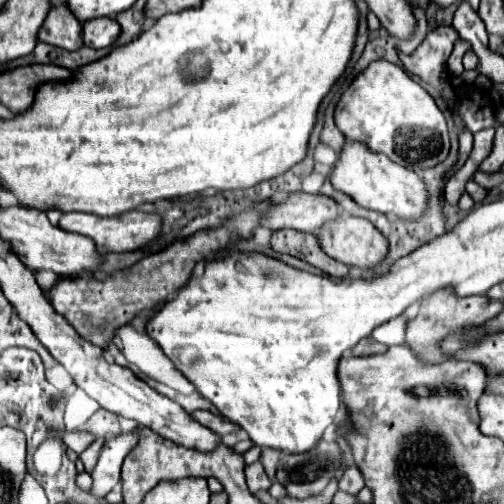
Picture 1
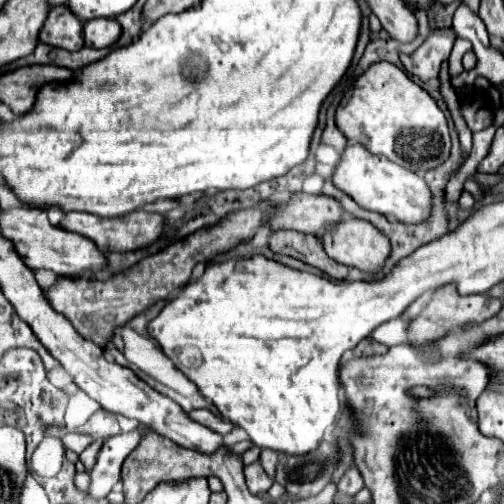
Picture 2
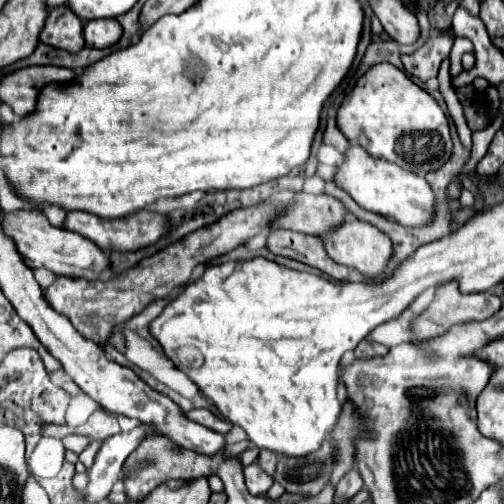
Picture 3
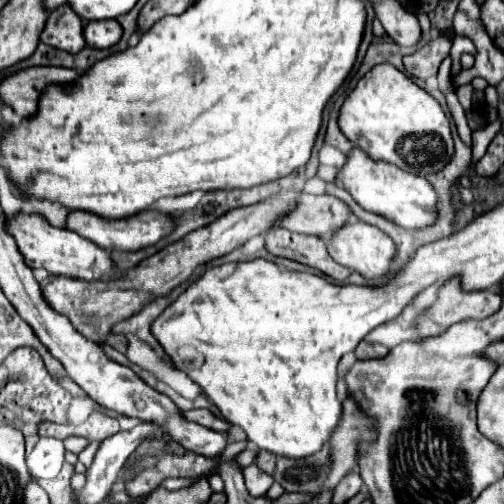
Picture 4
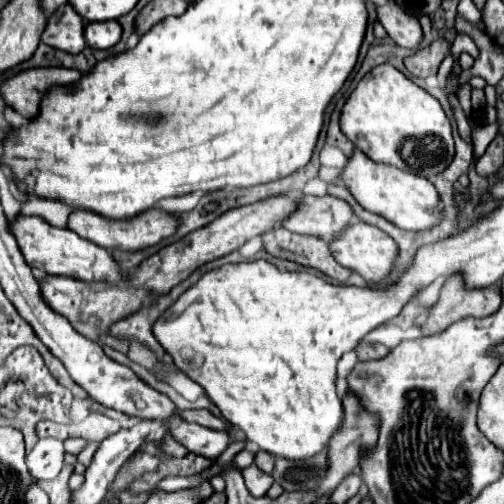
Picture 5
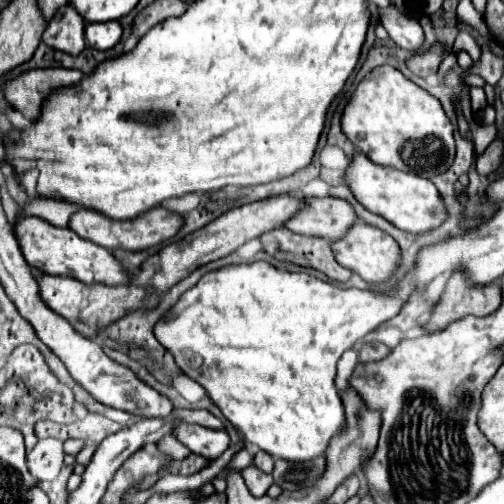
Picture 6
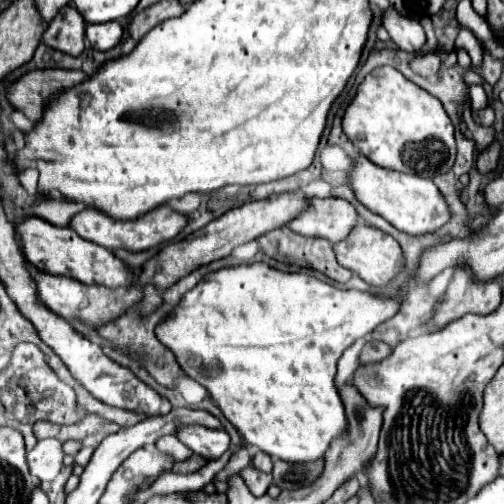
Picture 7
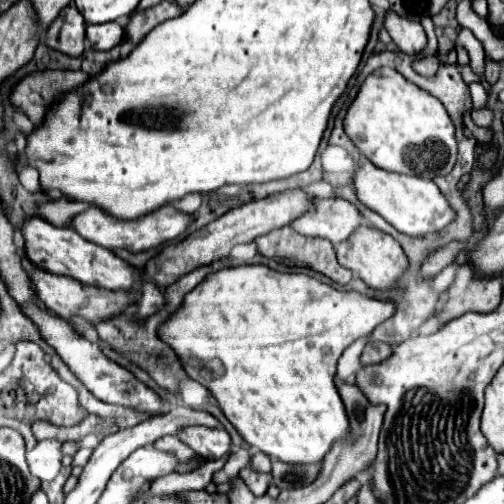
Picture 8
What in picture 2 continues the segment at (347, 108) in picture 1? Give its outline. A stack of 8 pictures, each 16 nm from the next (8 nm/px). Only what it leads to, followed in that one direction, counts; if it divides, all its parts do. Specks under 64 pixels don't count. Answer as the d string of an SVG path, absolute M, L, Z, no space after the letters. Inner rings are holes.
M390 62L372 64L348 92L336 110L336 126L350 144L364 144L374 156L386 156L420 176L448 160L452 150L448 120L436 100L402 68Z

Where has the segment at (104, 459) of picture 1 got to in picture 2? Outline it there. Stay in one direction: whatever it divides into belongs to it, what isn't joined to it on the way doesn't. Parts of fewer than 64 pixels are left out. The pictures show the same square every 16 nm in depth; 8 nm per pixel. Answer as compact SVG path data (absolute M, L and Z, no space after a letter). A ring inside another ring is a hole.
M138 426L132 432L122 432L116 434L108 440L104 440L94 468L88 472L90 474L90 486L86 494L94 500L102 500L108 496L108 492L114 488L114 484L120 480L120 470L126 460L126 456L140 444L144 430L150 430L148 426Z

